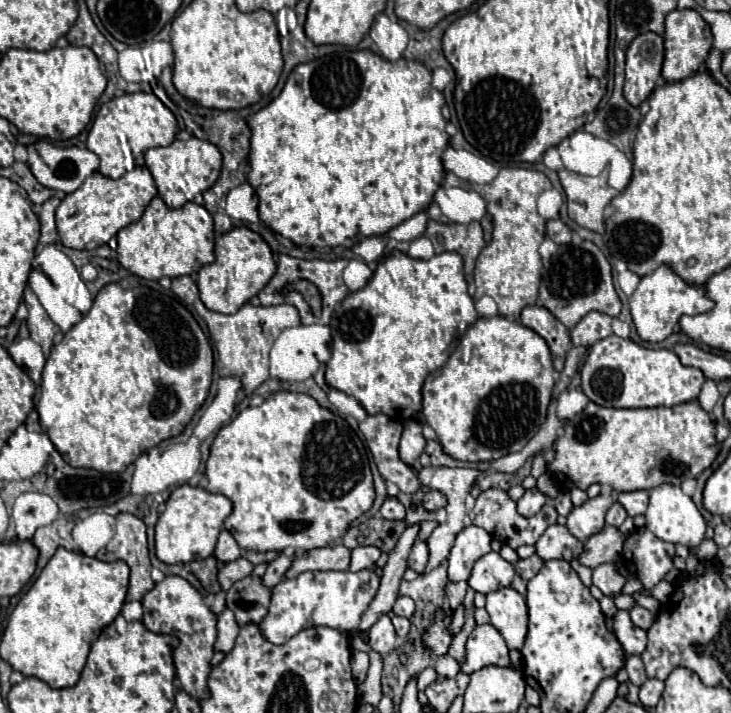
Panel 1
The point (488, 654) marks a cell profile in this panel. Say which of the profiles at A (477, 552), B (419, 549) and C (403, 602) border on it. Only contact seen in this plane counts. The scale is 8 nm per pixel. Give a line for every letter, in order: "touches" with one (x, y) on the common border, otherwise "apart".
A: apart
B: apart
C: apart

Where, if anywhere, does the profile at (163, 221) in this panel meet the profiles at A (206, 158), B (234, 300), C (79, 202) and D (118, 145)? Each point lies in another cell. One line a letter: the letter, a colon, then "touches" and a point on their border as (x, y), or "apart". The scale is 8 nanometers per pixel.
A: touches (174, 207)
B: touches (212, 261)
C: touches (140, 217)
D: apart

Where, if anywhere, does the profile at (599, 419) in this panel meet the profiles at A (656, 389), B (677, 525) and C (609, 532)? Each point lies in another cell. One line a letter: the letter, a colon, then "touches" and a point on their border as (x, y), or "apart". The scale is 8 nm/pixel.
A: touches (640, 407)
B: touches (665, 483)
C: apart

